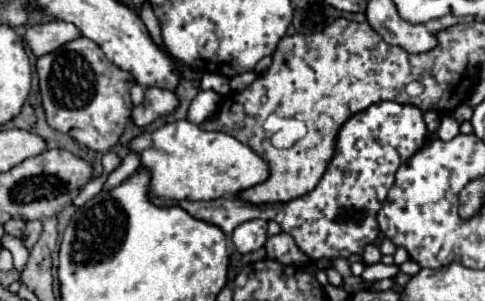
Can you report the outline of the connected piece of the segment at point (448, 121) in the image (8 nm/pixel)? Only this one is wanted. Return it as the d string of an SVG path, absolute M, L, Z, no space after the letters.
M443 116L441 126L439 126L439 130L437 130L437 136L439 136L441 140L451 140L451 138L455 138L457 134L459 134L459 124L457 124L457 120L455 120L453 116Z

